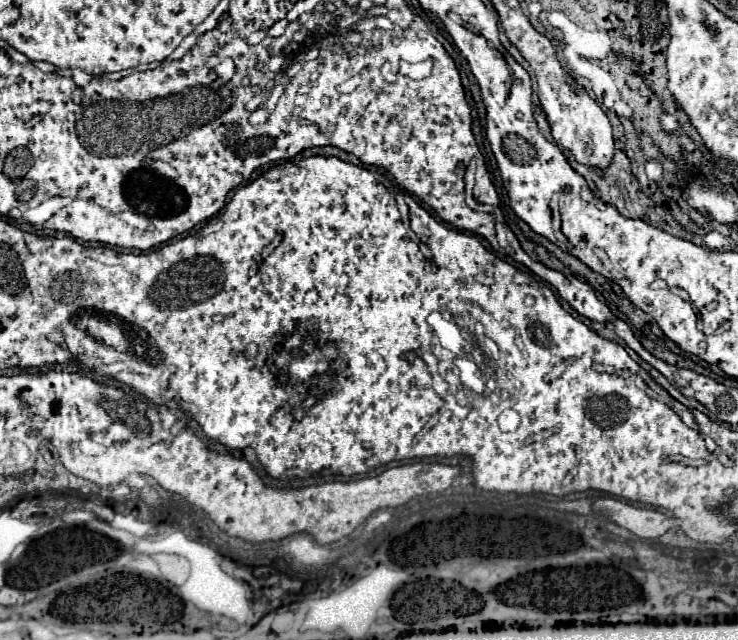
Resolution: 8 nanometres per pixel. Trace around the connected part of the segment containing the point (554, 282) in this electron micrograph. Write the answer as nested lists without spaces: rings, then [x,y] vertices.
[[[507,228],[507,241],[513,248],[515,254],[517,254],[517,262],[525,264],[531,272],[535,272],[541,280],[549,282],[553,288],[557,288],[559,296],[571,304],[571,308],[575,308],[581,316],[589,318],[589,320],[595,320],[595,322],[605,322],[605,320],[611,320],[613,314],[609,310],[609,306],[605,302],[601,302],[595,294],[595,290],[587,284],[587,282],[581,282],[579,278],[575,276],[565,276],[557,270],[551,270],[547,266],[543,266],[541,262],[535,262],[531,260],[523,249],[521,248],[519,241],[513,232]]]

